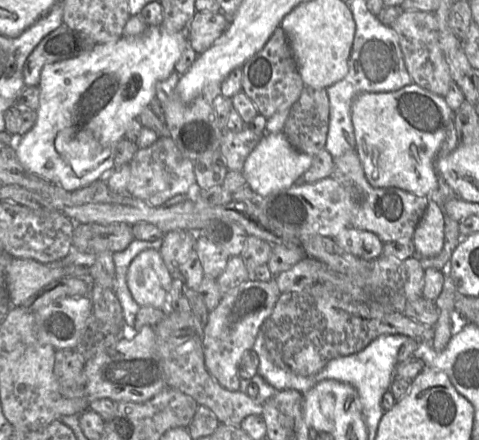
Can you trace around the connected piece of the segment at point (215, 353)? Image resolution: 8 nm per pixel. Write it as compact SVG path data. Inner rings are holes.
M274 276L268 281L247 279L237 288L223 295L219 305L210 311L208 322L201 334L205 365L224 388L230 391L239 390L239 361L246 351L252 349L259 330L272 313L281 294Z

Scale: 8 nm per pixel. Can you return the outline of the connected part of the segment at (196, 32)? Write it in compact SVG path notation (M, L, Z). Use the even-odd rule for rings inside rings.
M221 12L195 13L188 27L187 37L198 55L204 53L219 39L228 26L228 19Z

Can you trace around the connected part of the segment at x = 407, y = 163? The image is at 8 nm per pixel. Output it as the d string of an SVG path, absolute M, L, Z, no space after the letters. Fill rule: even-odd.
M417 84L393 92L361 93L352 102L351 119L355 150L368 182L375 188L396 187L430 198L440 179L436 170L438 153L454 124L454 111L447 105L445 98Z

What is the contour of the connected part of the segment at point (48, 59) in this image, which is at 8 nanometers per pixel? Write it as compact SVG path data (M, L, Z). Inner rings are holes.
M62 24L47 35L30 54L23 67L26 87L38 86L45 65L74 58L92 50L97 44L86 34Z

